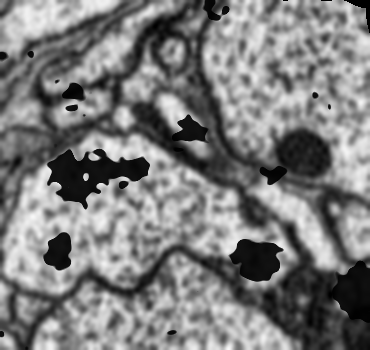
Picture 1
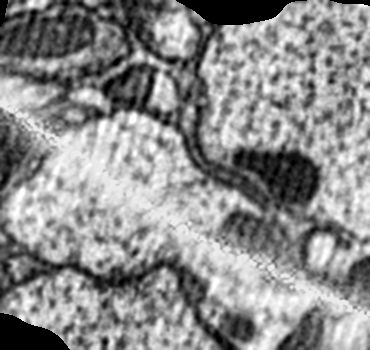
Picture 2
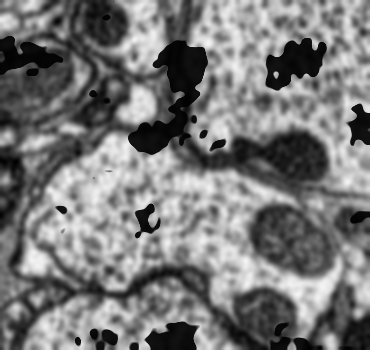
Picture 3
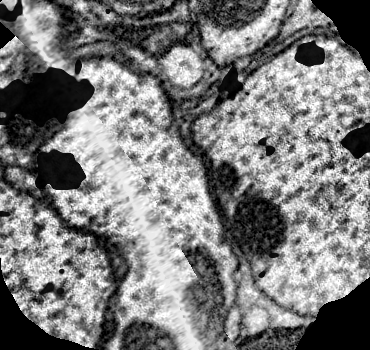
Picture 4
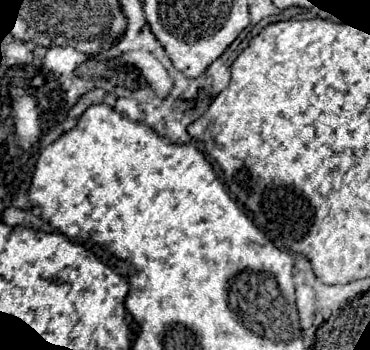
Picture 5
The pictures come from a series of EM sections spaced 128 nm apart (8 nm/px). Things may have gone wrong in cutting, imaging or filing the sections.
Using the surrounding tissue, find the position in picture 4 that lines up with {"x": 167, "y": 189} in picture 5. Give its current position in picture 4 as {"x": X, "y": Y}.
{"x": 148, "y": 162}

